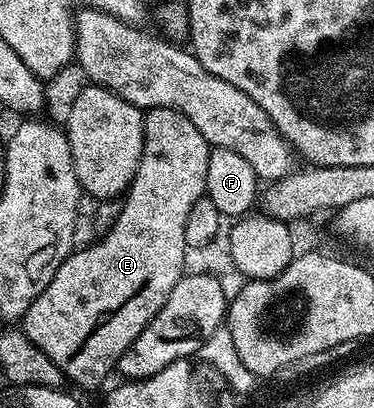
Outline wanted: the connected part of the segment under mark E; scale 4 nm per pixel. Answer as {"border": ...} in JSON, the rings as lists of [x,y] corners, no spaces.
{"border":[[[151,108],[144,116],[144,150],[140,166],[123,199],[123,209],[116,224],[106,236],[95,239],[87,248],[79,247],[71,252],[56,270],[52,282],[38,295],[36,302],[22,317],[20,324],[26,337],[33,342],[56,366],[63,377],[82,388],[98,388],[118,367],[120,354],[132,346],[132,342],[152,322],[152,318],[164,306],[172,286],[184,274],[188,249],[184,242],[184,222],[192,206],[206,195],[208,154],[211,147],[188,122],[188,118],[172,108]]]}

